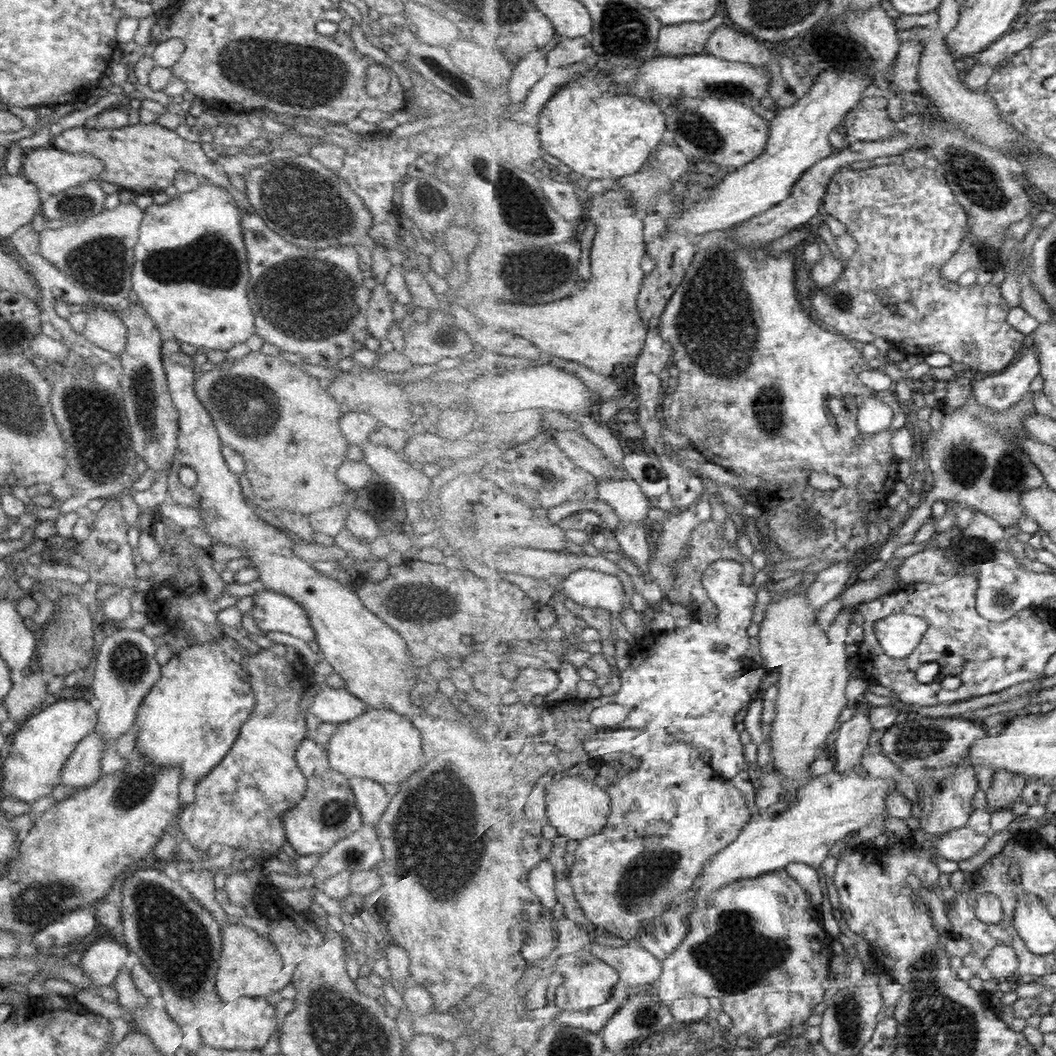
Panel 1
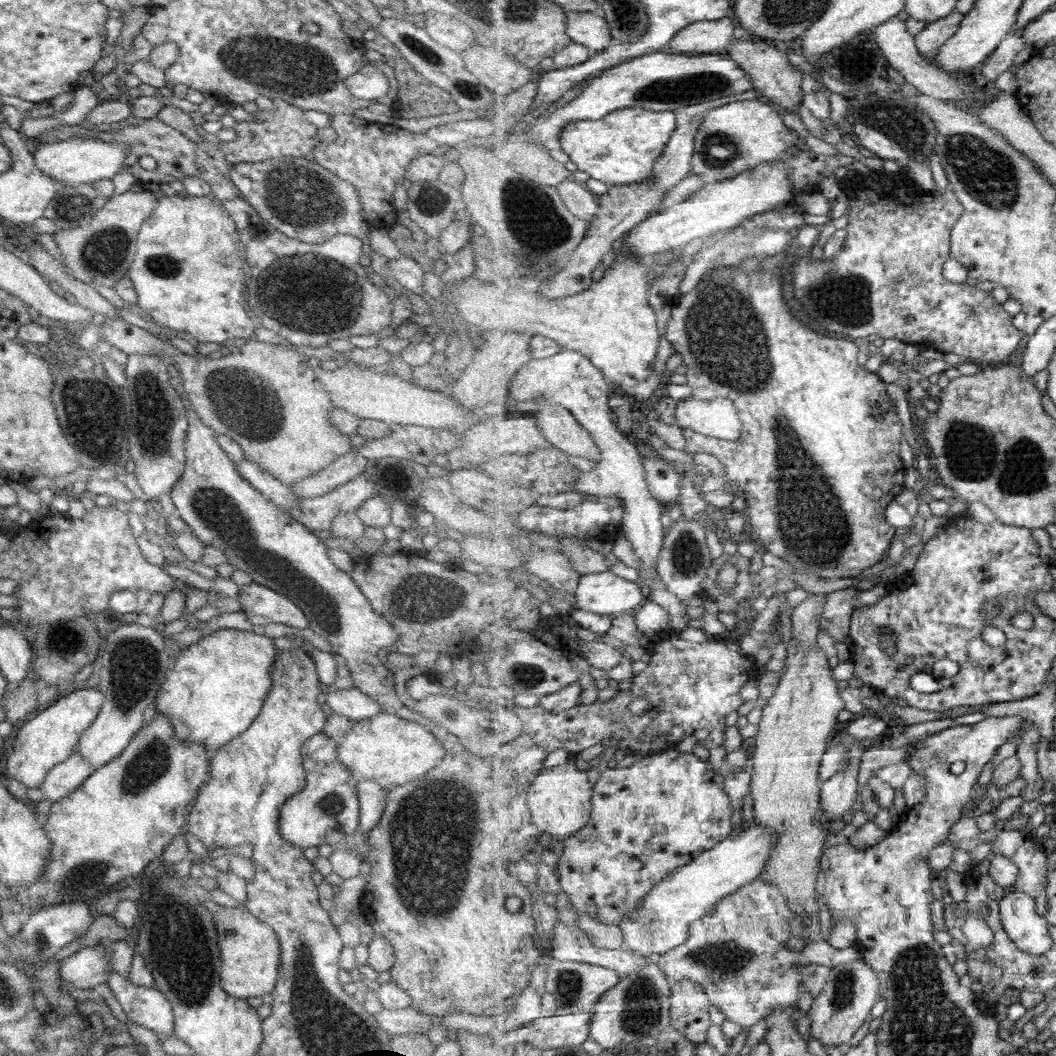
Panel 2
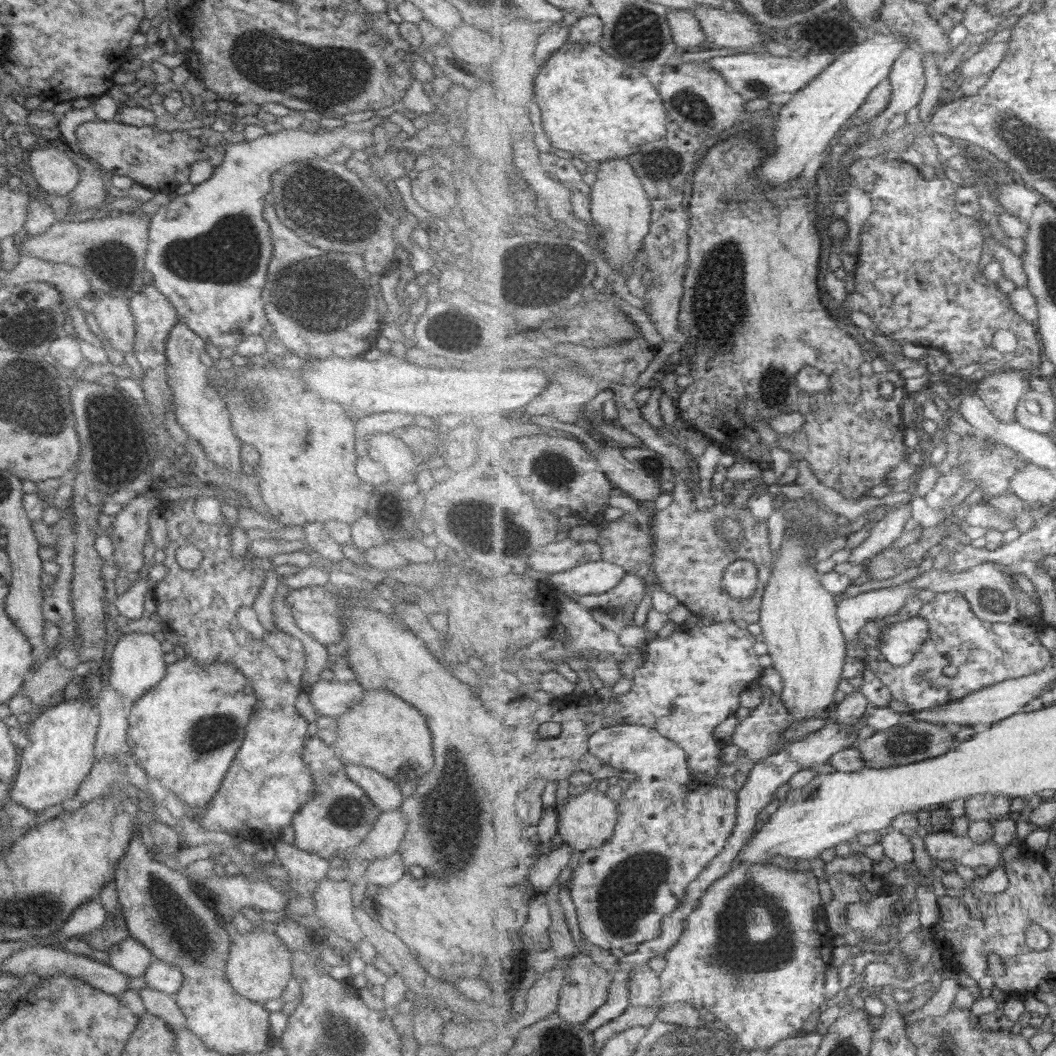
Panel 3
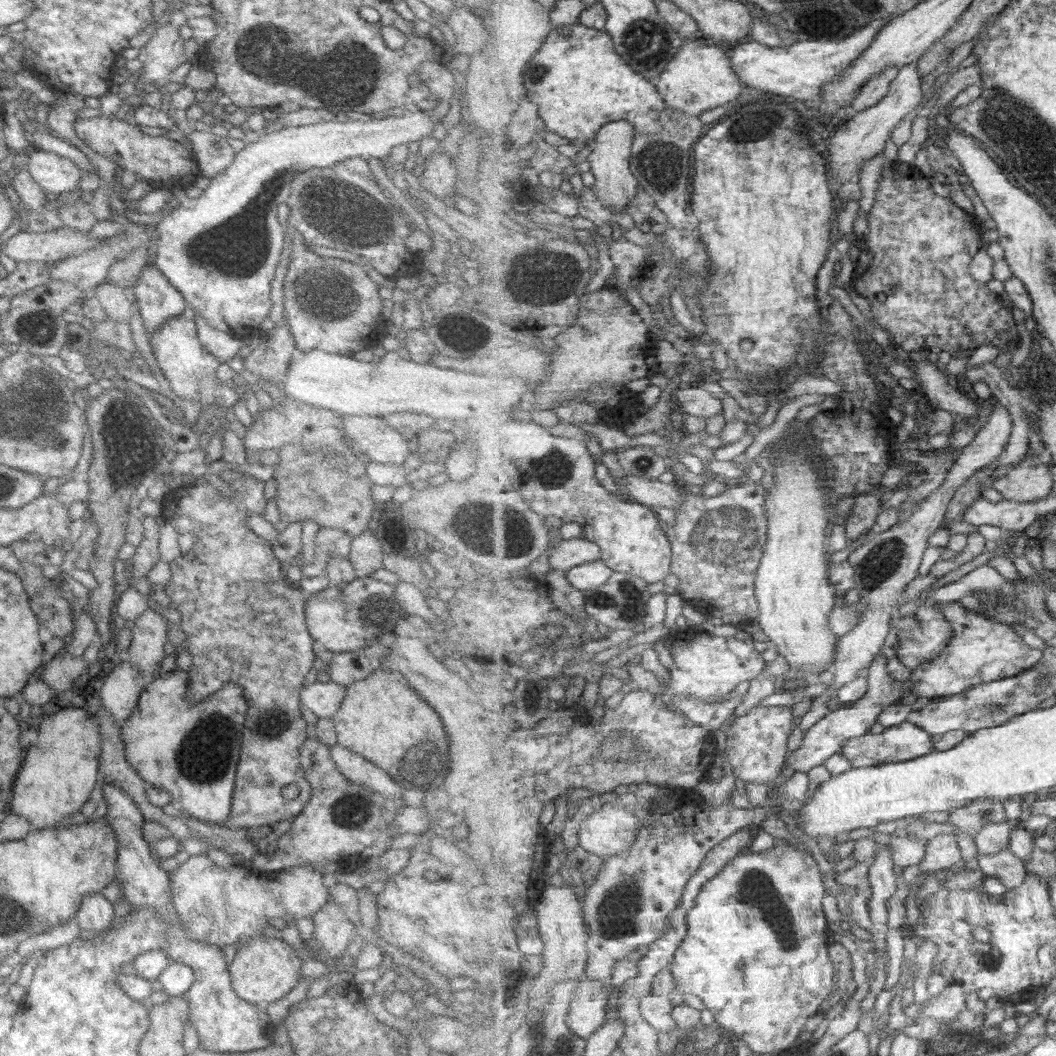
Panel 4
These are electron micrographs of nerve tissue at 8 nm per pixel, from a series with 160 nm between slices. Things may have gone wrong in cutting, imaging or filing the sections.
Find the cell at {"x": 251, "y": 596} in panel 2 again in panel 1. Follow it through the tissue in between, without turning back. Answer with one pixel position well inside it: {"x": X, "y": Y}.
{"x": 273, "y": 612}

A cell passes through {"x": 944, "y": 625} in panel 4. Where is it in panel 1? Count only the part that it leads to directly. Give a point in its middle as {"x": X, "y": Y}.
{"x": 900, "y": 635}

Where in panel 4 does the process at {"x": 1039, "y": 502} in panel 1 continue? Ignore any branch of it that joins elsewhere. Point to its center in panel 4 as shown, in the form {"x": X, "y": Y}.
{"x": 1030, "y": 481}

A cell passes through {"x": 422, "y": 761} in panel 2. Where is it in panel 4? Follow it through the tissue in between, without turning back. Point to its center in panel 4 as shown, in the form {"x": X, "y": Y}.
{"x": 381, "y": 719}

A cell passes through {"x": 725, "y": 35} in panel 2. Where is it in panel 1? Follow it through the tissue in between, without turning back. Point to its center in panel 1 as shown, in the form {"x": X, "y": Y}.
{"x": 683, "y": 39}

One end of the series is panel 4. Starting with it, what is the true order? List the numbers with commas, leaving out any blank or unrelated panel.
4, 3, 1, 2

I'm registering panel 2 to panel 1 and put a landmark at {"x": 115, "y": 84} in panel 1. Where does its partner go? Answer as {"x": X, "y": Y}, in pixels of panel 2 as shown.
{"x": 122, "y": 80}

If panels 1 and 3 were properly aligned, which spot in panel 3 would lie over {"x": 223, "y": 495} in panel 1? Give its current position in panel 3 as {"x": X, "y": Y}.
{"x": 230, "y": 491}

